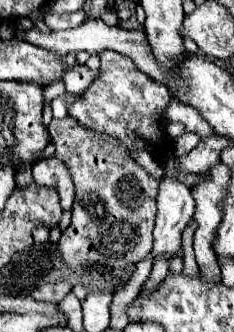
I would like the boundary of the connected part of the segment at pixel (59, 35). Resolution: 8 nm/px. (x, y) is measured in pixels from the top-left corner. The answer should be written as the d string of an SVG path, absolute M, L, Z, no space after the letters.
M86 20L84 24L64 30L64 32L40 32L38 28L32 28L28 32L24 32L24 40L40 46L40 48L50 48L58 54L74 54L78 50L86 50L86 52L102 52L102 50L114 50L120 52L124 56L130 56L134 60L134 64L138 64L138 68L142 68L142 72L146 72L152 80L166 84L166 76L162 76L162 72L158 72L158 62L154 60L154 54L150 52L150 44L144 36L144 32L138 30L124 30L120 26L106 26L102 20Z

